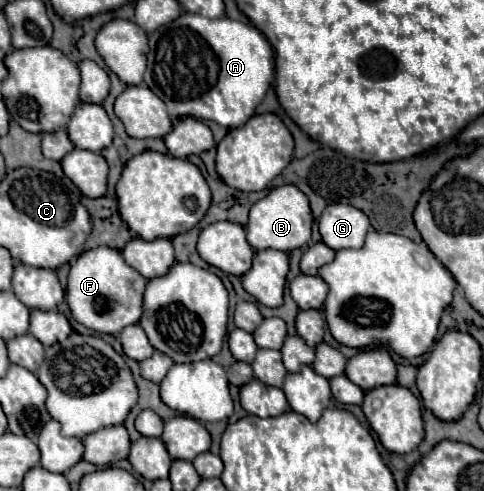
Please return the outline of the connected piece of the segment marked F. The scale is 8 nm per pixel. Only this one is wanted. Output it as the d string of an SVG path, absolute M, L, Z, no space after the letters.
M95 247L81 253L71 265L67 277L67 303L73 317L97 333L117 335L123 327L135 325L141 319L141 303L147 279L129 267L117 249Z

